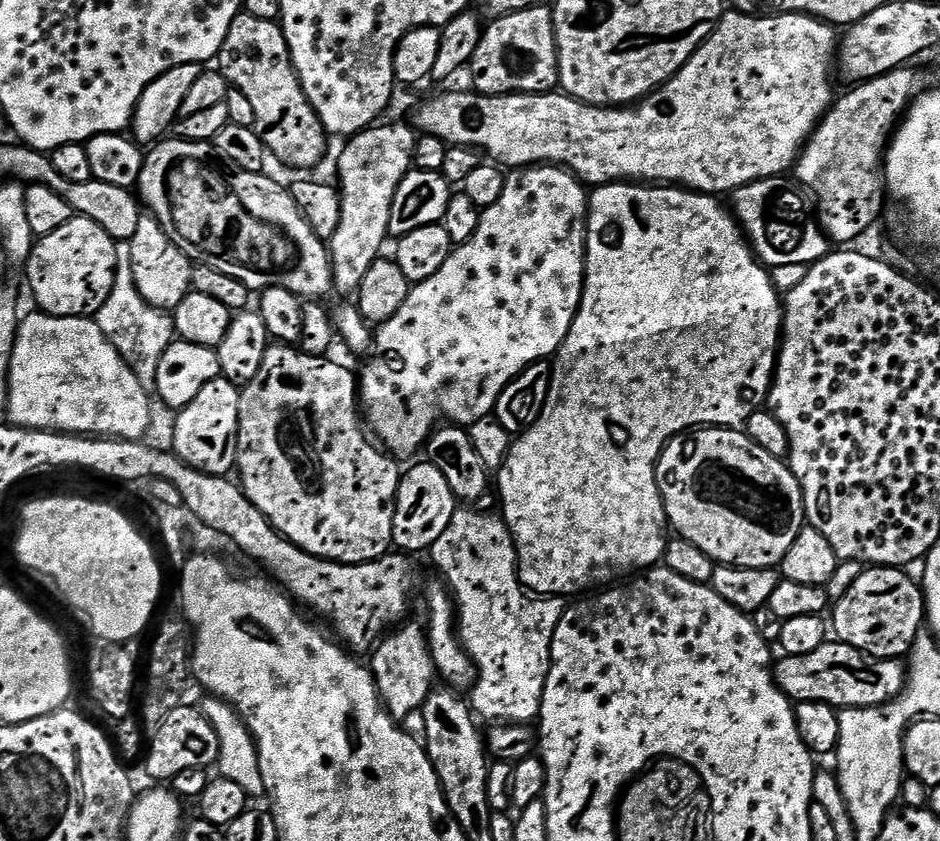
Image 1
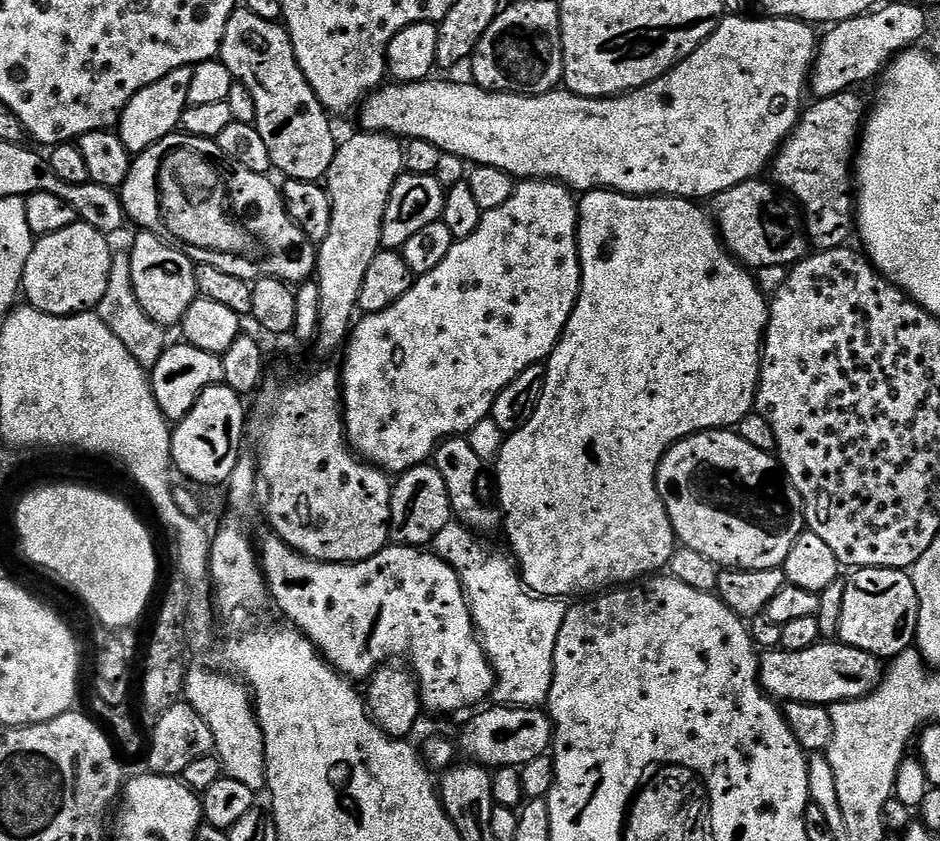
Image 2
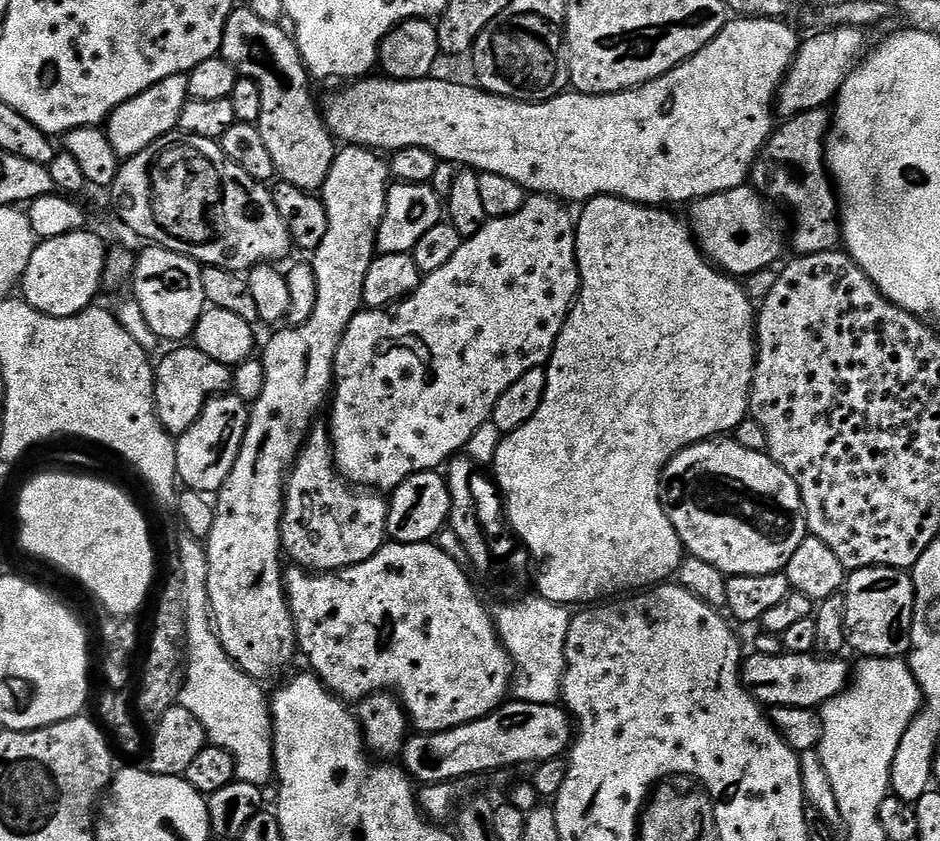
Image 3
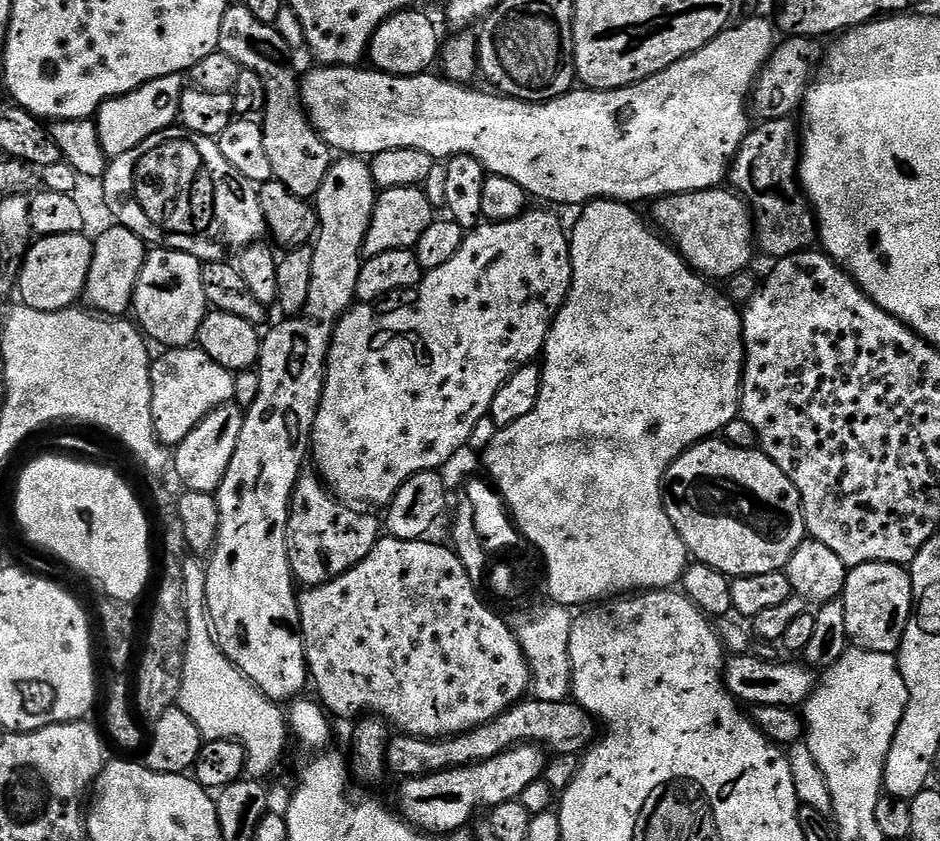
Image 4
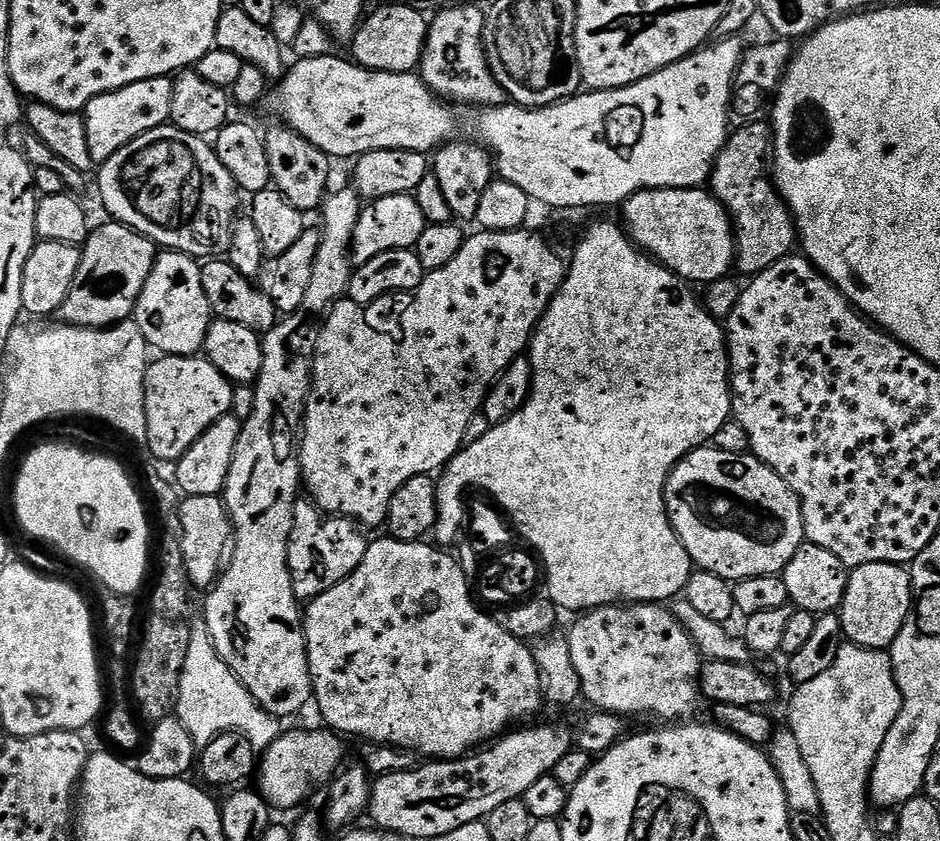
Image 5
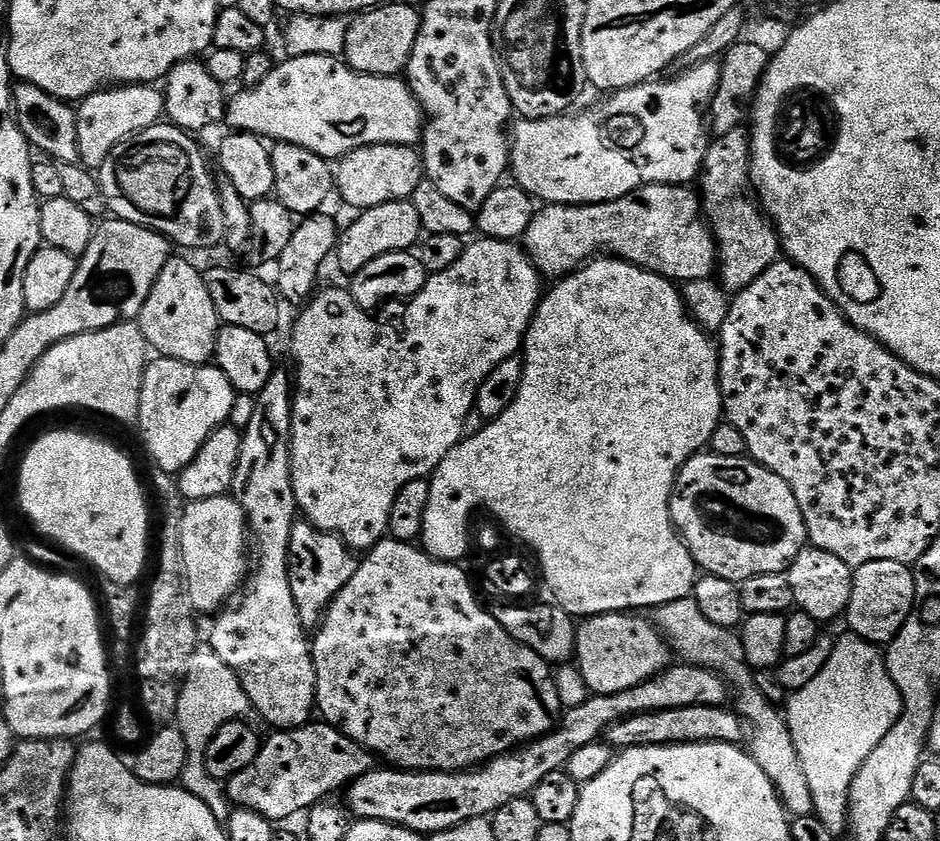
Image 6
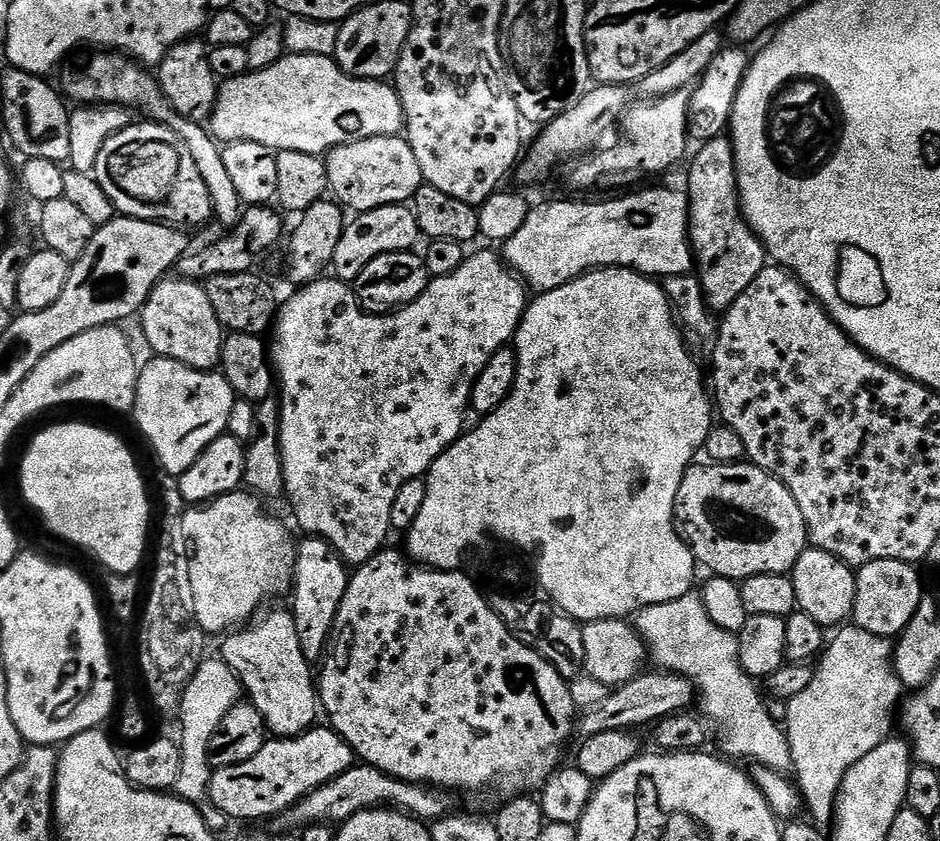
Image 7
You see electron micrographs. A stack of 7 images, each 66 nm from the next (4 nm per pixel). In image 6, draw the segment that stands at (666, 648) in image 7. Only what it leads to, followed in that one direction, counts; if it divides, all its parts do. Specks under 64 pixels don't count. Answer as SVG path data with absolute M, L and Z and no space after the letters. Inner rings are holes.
M691 598L663 604L655 609L654 623L660 629L665 641L680 655L681 661L694 664L698 668L709 668L718 672L729 685L740 687L740 697L734 703L735 711L747 721L750 729L750 751L758 766L765 770L774 782L785 811L791 817L808 816L813 813L813 799L802 762L798 762L798 752L790 734L785 713L777 705L768 701L767 695L752 681L753 673L748 667L746 650L742 650L739 635L731 628L714 626L698 610L698 602ZM676 647L676 648L675 648ZM752 675L752 676L751 676ZM752 744L752 745L751 745Z

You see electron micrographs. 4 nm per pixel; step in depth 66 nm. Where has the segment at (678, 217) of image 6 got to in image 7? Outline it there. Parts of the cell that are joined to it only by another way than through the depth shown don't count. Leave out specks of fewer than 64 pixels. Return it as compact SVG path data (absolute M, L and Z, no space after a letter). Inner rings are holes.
M644 188L641 192L632 192L629 196L620 196L617 200L596 200L587 204L584 200L552 200L549 204L540 204L529 207L526 220L508 240L502 244L502 259L533 293L539 294L558 290L558 286L566 286L566 282L577 280L587 272L595 272L597 268L631 268L634 272L641 272L644 276L665 278L676 275L689 275L694 268L692 244L688 240L688 194L687 191L676 188Z

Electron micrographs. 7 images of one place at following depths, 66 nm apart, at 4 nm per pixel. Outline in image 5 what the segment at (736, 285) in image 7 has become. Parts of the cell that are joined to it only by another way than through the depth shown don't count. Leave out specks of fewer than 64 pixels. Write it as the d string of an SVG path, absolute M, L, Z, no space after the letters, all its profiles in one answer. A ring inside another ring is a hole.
M745 123L737 132L735 129L729 135L724 149L720 151L716 159L716 165L712 167L710 177L712 195L732 217L732 227L736 233L736 264L748 278L757 276L762 270L774 266L774 262L778 262L784 256L793 255L798 244L796 221L792 218L792 211L776 191L776 185L770 175L770 157L774 152L774 132L767 123L764 123L765 125L760 123Z

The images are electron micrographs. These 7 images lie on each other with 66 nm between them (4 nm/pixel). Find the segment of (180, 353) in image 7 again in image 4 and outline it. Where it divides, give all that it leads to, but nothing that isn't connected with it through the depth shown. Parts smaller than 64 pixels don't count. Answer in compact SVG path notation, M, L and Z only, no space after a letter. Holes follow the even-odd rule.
M153 247L145 255L131 311L136 312L135 323L149 341L157 340L165 349L187 348L197 343L202 322L210 311L206 290L202 290L203 269L202 261L178 250Z

